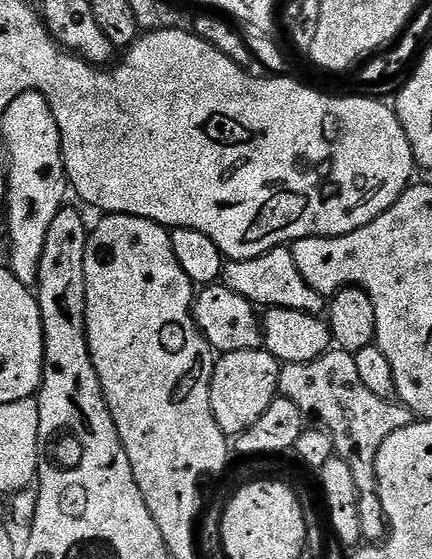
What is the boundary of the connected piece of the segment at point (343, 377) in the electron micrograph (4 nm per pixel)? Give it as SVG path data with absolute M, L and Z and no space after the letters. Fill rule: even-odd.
M332 349L308 363L285 363L279 368L279 395L293 401L304 417L318 421L333 437L335 454L349 465L353 481L357 481L357 509L361 509L361 537L363 543L382 543L387 537L387 518L377 489L375 462L385 437L405 429L413 422L413 413L398 401L382 399L359 372L354 354Z

